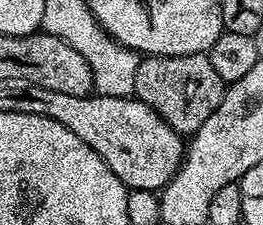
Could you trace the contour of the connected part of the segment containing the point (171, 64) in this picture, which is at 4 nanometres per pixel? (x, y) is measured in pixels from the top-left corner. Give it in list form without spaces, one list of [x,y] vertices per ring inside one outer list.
[[[206,53],[189,56],[140,57],[135,77],[134,97],[140,98],[149,108],[153,108],[176,131],[190,136],[213,116],[217,104],[221,104],[225,84],[217,76],[210,57]]]

